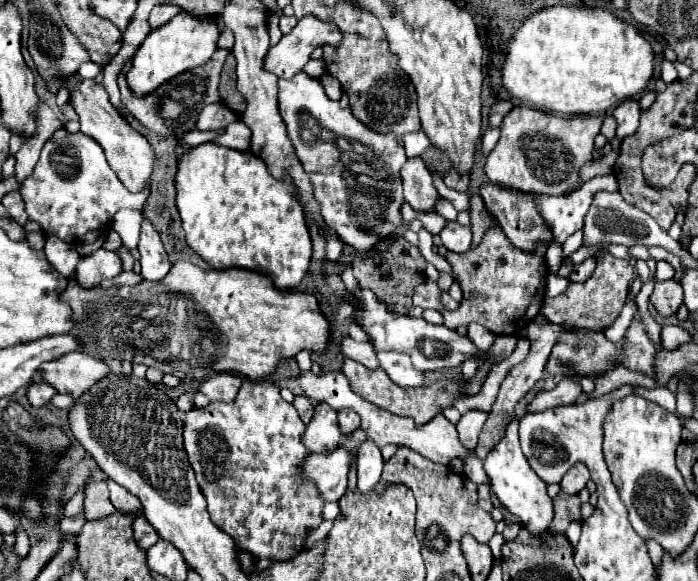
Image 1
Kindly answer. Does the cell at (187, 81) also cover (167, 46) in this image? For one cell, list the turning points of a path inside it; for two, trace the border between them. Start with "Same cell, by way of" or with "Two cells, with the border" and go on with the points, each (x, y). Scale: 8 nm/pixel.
Two cells, with the border (159, 88), (172, 78), (178, 77), (178, 74), (198, 68), (198, 66), (203, 66), (208, 61)

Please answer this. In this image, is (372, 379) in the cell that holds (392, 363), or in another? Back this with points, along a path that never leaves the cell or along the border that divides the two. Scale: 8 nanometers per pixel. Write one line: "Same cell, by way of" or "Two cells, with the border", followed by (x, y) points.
Two cells, with the border (379, 367), (383, 368), (386, 374), (398, 386), (415, 388), (425, 385)

